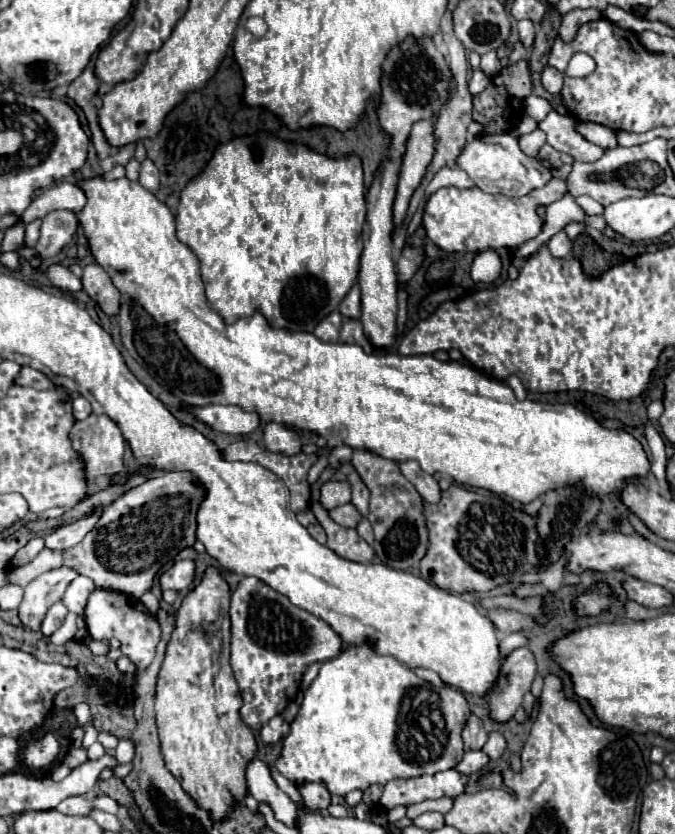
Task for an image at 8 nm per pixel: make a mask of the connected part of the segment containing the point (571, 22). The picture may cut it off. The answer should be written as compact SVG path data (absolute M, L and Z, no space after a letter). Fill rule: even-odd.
M573 9L569 11L565 17L563 17L563 23L561 23L561 29L559 29L559 37L565 41L565 43L571 43L571 39L575 39L579 27L583 23L589 23L589 21L595 21L599 19L599 11L595 9Z

